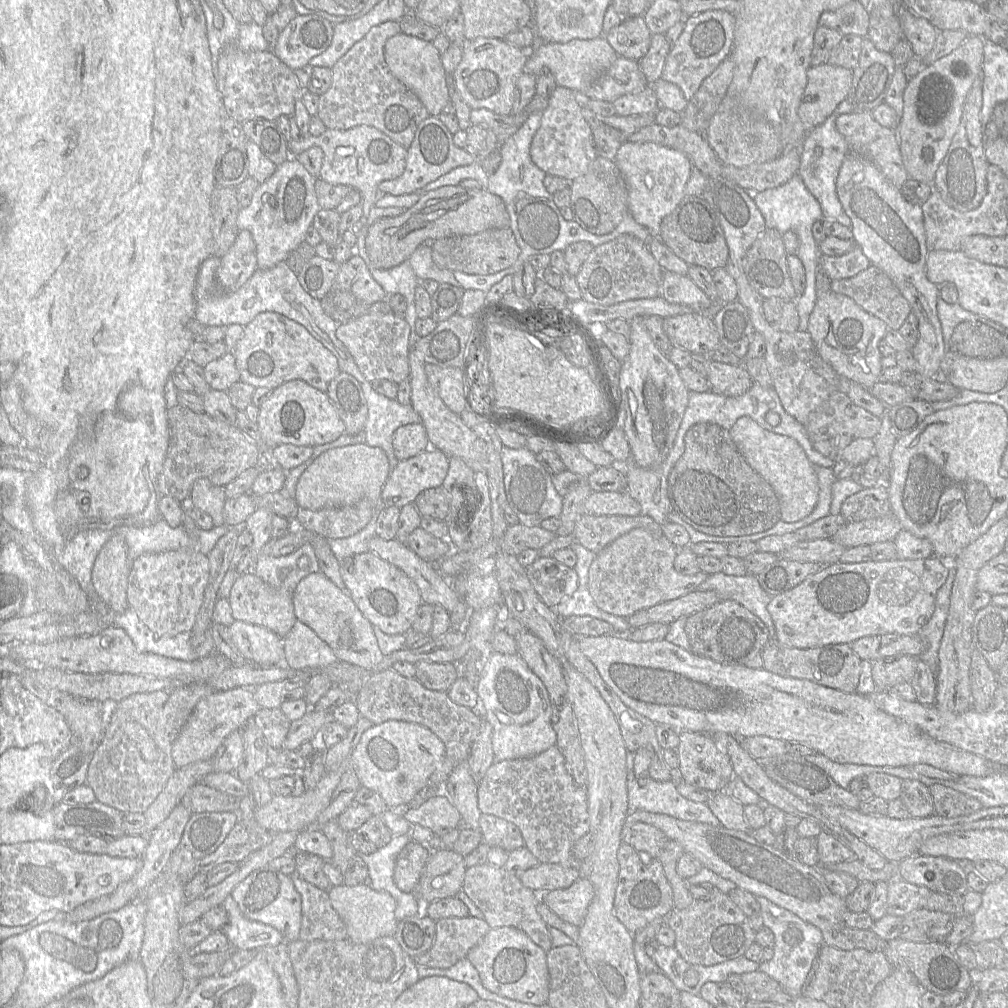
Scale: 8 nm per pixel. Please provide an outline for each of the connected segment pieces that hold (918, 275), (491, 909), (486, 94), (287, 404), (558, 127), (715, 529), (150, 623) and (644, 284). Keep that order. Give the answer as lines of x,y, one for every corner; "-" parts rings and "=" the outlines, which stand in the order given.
848,152
842,161
835,187
843,210
851,220
850,229
855,245
859,246
871,265
879,268
892,280
917,317
919,338
911,348
916,360
915,372
925,377
934,377
940,369
940,363
947,349
936,308
940,286
931,282
925,271
928,249
921,205
908,202
899,188
890,183
872,162
852,152
=
487,862
467,868
461,890
478,907
491,929
513,927
524,932
536,945
548,952
552,948
549,926
537,911
539,893
525,887
518,877
=
480,37
466,42
462,60
453,73
455,86
471,109
485,108
499,115
512,114
516,83
520,75
524,72
527,57
528,50
511,45
504,39
=
291,380
276,387
259,407
257,426
265,450
280,444
318,446
335,441
345,433
345,425
327,393
303,380
=
556,87
543,111
540,127
530,145
530,156
537,167
546,175
560,177
569,182
584,175
598,156
592,128
584,119
574,92
565,87
=
711,422
697,423
686,432
684,443
684,453
671,469
667,487
672,509
683,521
704,534
730,537
764,532
781,519
779,500
773,488
745,461
728,430
=
191,550
144,553
132,561
127,600
138,618
158,635
191,631
209,578
208,556
=
622,234
612,241
595,247
575,276
582,299
593,304
610,306
628,300
649,299
662,296
664,270
660,267
647,244
630,234

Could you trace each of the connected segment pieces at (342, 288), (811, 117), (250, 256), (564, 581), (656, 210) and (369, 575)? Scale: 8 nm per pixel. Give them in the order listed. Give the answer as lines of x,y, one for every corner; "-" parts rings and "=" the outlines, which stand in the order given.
353,254
340,264
330,291
320,300
329,317
337,323
369,312
369,306
388,295
372,277
364,260
=
826,62
810,66
806,75
807,84
799,104
798,116
807,135
847,98
852,85
852,70
=
246,229
239,230
235,242
221,257
216,271
217,289
224,293
238,290
256,269
256,246
252,234
=
539,556
526,568
527,577
542,602
555,609
563,600
571,597
578,587
578,576
552,557
=
624,142
614,160
627,186
628,209
633,219
644,226
651,238
659,238
660,223
685,196
691,165
680,151
653,142
=
373,552
356,554
339,562
347,592
369,622
388,635
406,634
423,603
419,588
402,570

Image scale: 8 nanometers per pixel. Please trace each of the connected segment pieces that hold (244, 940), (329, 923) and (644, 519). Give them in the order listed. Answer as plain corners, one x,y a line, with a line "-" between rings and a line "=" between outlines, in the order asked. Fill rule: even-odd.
231,895
225,898
222,906
228,914
228,923
222,931
234,949
261,949
285,942
276,928
247,919
=
296,872
290,875
301,896
299,939
304,941
340,941
348,939
346,926
333,909
329,893
306,882
=
582,515
573,531
575,542
595,554
600,553
620,536
635,528
642,528
655,537
663,535
662,525
649,516
593,516

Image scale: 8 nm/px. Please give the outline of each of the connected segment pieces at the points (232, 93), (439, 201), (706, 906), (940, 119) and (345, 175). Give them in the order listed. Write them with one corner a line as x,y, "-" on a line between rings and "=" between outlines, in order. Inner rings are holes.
236,45
226,46
218,60
217,88
222,95
225,117
239,123
253,119
275,121
279,116
293,116
295,101
301,95
294,71
273,52
242,51
=
459,185
443,186
420,196
417,203
405,209
401,215
374,222
368,229
365,245
372,264
380,269
389,269
407,260
418,246
433,240
509,227
509,214
500,197
486,189
466,190
=
723,892
709,900
694,900
684,909
673,908
666,924
675,932
674,948
690,964
712,966
743,956
755,942
749,917
=
969,35
948,55
924,66
907,81
903,112
895,130
908,178
931,184
960,124
963,106
975,78
982,72
984,39
=
359,125
345,130
326,129
319,136
307,135
299,141
289,140
287,147
291,157
311,147
320,147
324,157
319,178
330,184
347,185
357,189
362,197
363,213
356,227
362,227
367,222
370,209
379,197
378,185
385,180
398,178
404,171
407,159
407,149
394,142
380,130

